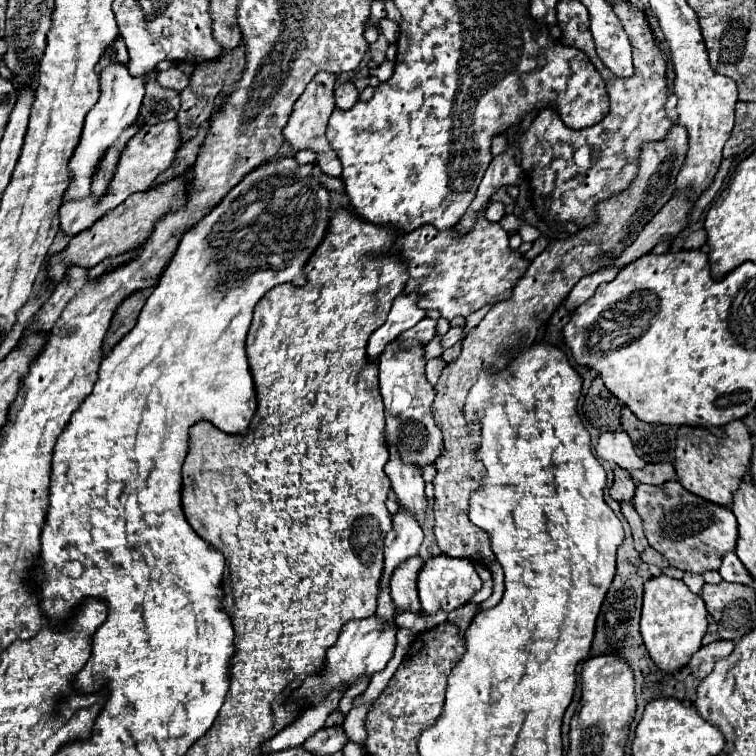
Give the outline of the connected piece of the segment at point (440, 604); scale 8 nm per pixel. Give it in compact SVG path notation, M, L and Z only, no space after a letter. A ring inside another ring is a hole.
M441 554L423 564L417 576L417 588L419 588L419 600L425 614L435 614L439 610L451 612L463 606L481 588L481 578L477 576L473 562L465 558L451 558Z

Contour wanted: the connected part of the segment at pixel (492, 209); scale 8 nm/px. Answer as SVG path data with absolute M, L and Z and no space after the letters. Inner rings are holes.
M491 202L491 204L487 206L487 218L489 218L489 220L499 222L503 216L505 216L505 206L503 206L503 202Z

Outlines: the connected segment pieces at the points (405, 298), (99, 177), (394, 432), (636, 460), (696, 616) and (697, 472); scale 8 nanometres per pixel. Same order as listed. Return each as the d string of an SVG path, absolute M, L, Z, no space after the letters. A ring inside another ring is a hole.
M399 294L395 300L393 300L393 306L387 314L387 320L383 326L379 326L371 338L369 338L369 344L367 344L367 354L369 358L377 358L383 348L393 342L401 332L413 328L419 320L425 318L425 310L417 308L415 304L417 296L415 294Z
M133 124L131 128L127 128L127 132L123 132L123 136L119 136L119 140L111 146L111 150L107 150L107 156L103 158L103 164L99 164L99 172L95 172L95 180L91 184L91 192L93 192L95 200L101 200L107 194L107 188L117 170L119 156L123 152L123 148L127 146L127 142L137 134L137 130L139 130L139 126Z
M393 342L385 348L379 360L379 384L385 404L385 442L397 448L405 464L415 464L425 468L433 464L443 452L443 440L439 426L431 414L431 402L435 396L433 386L425 378L423 346Z
M617 430L617 432L603 432L599 436L599 448L595 448L595 452L599 454L599 458L613 462L621 468L625 468L627 472L639 470L645 466L645 462L635 454L631 438Z
M659 574L645 582L641 634L649 656L663 672L675 672L683 668L689 662L689 658L701 648L701 640L705 632L707 632L705 602L701 600L699 594L693 594L683 584L683 580L675 580L665 574Z
M733 420L727 426L723 426L725 436L715 436L707 428L691 428L681 426L677 430L677 446L675 446L675 470L677 480L687 488L689 492L713 500L715 504L729 506L733 492L737 490L739 482L745 476L745 470L751 462L751 436L747 432L747 426L743 420Z

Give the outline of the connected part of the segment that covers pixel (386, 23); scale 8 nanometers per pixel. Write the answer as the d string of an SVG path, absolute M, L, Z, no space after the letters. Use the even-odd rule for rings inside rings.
M383 18L383 20L379 22L379 28L381 28L383 36L385 36L391 44L397 42L397 22L393 22L393 20L389 20L389 18Z

